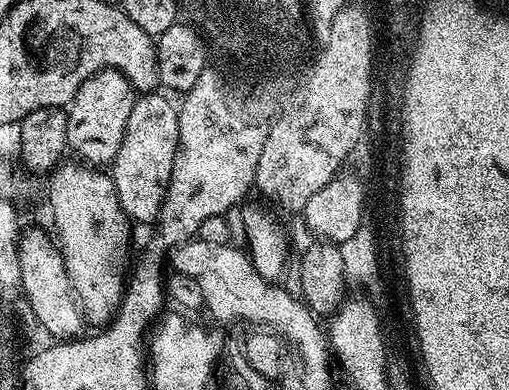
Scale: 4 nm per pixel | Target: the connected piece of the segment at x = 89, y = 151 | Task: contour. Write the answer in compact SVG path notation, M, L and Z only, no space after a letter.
M101 69L88 77L67 107L66 146L90 166L103 167L110 164L118 151L119 143L122 142L134 100L132 85L120 70Z

